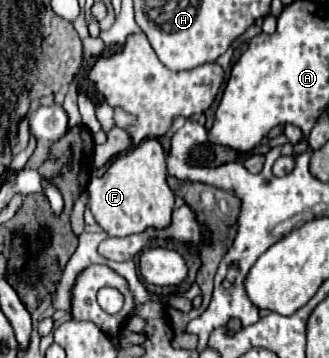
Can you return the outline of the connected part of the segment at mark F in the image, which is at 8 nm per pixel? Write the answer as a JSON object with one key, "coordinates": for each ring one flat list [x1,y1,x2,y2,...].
{"coordinates":[[146,139,120,153,102,177,92,177,88,183,90,211,96,223,112,237,142,233,148,227,166,227,174,209,174,193,168,187,167,176,165,150,158,139]]}

